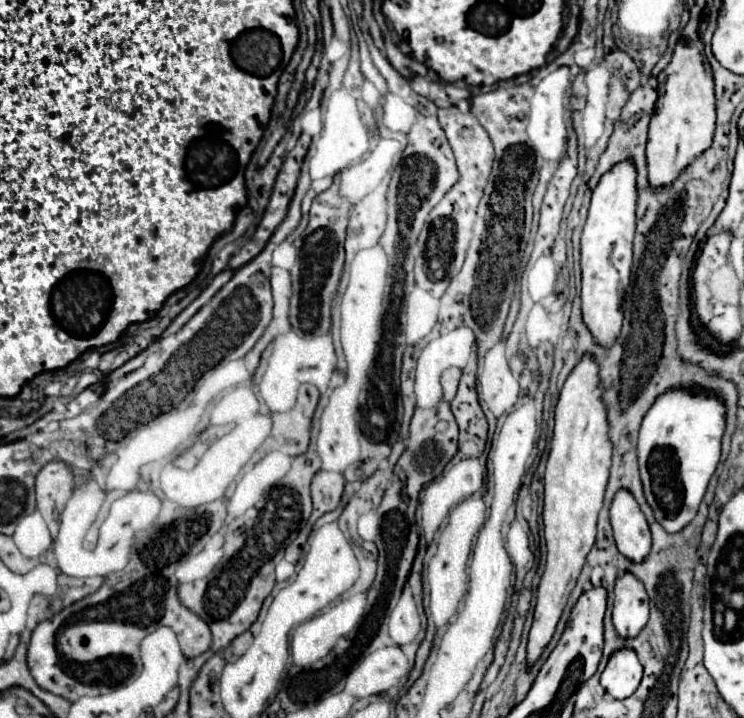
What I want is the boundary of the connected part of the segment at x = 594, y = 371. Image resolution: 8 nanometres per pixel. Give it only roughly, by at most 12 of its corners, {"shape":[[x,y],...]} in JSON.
{"shape":[[598,363],[554,411],[546,567],[526,671],[550,643],[596,539],[612,445]]}

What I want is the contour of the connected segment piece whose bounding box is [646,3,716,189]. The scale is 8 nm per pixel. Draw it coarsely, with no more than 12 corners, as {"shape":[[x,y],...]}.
{"shape":[[702,9],[658,75],[648,183],[670,187],[710,147],[714,81]]}

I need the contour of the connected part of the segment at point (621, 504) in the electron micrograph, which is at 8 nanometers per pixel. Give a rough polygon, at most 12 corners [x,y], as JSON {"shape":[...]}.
{"shape":[[616,493],[610,519],[618,551],[642,563],[652,545],[636,499]]}

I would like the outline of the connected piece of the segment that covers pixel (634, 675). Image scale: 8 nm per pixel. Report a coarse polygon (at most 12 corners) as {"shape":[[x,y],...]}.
{"shape":[[632,649],[610,657],[600,683],[614,699],[626,699],[642,679]]}

